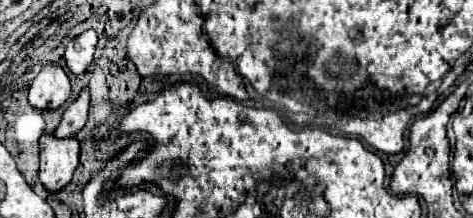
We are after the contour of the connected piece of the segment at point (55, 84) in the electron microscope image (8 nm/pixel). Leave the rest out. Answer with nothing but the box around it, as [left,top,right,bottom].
[30,63,70,109]

